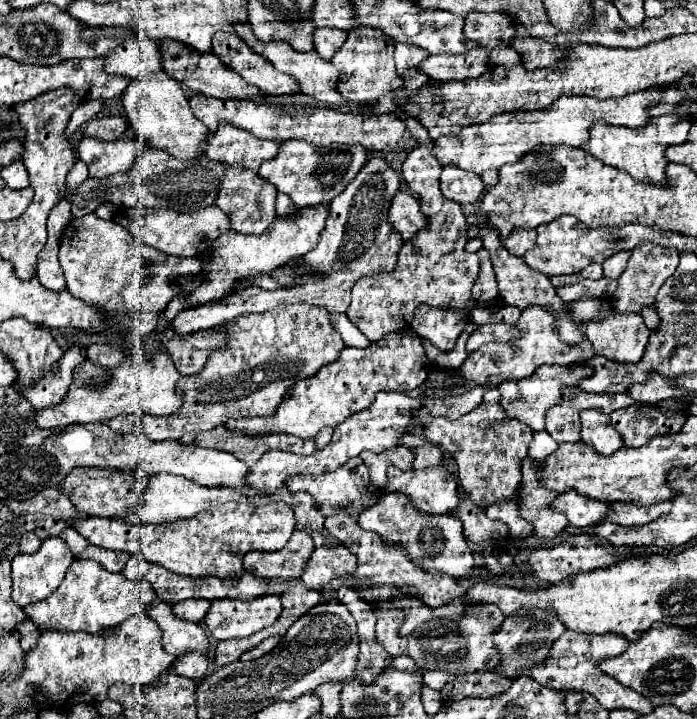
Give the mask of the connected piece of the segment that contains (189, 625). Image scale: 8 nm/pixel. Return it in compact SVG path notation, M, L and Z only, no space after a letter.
M160 601L148 609L148 615L158 623L162 629L162 645L172 655L184 655L190 651L208 653L210 641L206 629L200 623L176 619L170 611L170 605Z

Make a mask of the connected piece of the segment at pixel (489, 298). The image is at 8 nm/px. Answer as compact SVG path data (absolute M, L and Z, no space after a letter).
M482 247L476 251L476 255L480 257L480 273L472 287L472 299L478 305L488 305L498 297L498 285L496 285L492 263L490 263L490 253Z

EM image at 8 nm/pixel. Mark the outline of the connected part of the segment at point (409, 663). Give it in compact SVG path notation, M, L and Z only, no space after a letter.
M408 655L392 657L392 659L390 659L390 665L392 665L394 669L398 669L398 671L408 671L408 673L420 673L420 675L422 675L420 667L418 667L418 665L414 663L414 659L410 659Z

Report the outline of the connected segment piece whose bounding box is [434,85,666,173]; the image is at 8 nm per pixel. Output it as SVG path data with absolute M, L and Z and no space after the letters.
M650 87L622 99L592 99L592 97L560 97L548 109L542 111L512 111L496 115L488 123L478 123L476 127L466 127L458 137L440 137L434 145L434 155L440 159L440 165L456 163L462 169L484 173L486 169L500 169L504 163L514 163L520 155L534 151L538 145L568 145L582 147L590 139L590 127L598 121L624 127L644 127L650 123L650 107L656 105L664 87Z

